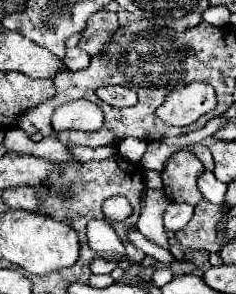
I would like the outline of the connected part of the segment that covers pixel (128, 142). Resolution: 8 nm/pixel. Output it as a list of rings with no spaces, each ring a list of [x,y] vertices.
[[[123,138],[119,142],[119,154],[131,162],[139,162],[145,154],[145,148],[147,148],[147,142],[139,140],[139,138]]]

